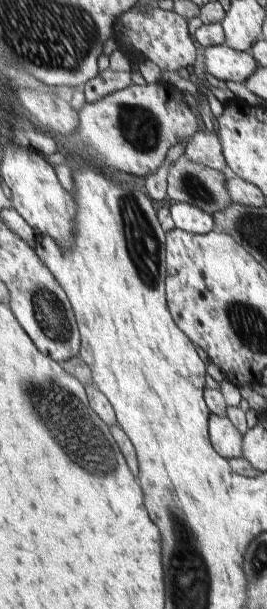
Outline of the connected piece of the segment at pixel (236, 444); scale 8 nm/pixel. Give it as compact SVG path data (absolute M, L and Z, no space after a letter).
M211 414L209 425L211 441L214 449L222 457L229 459L244 458L245 434L236 429L230 417Z

